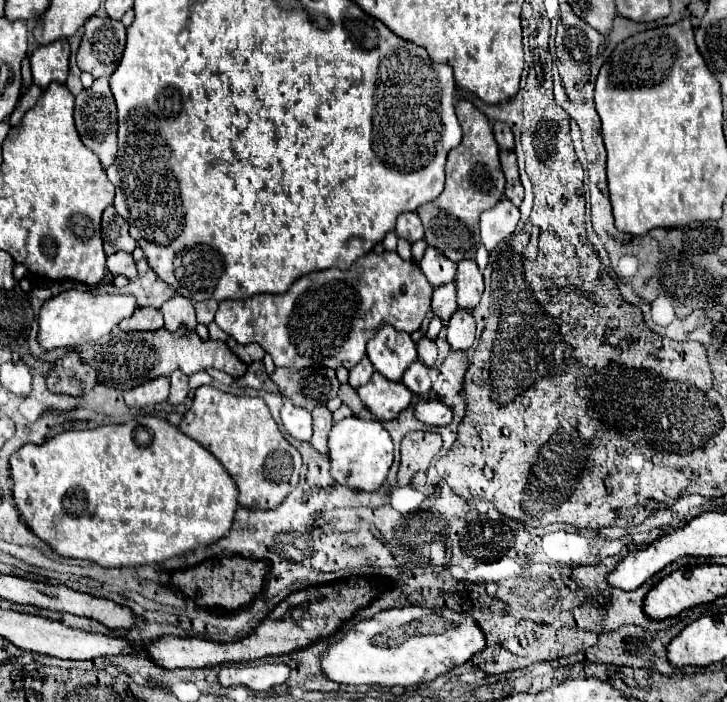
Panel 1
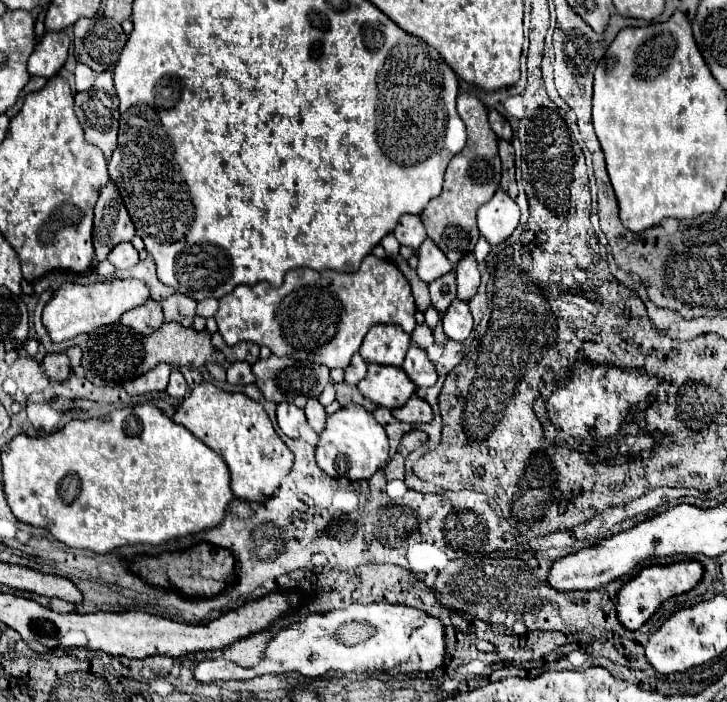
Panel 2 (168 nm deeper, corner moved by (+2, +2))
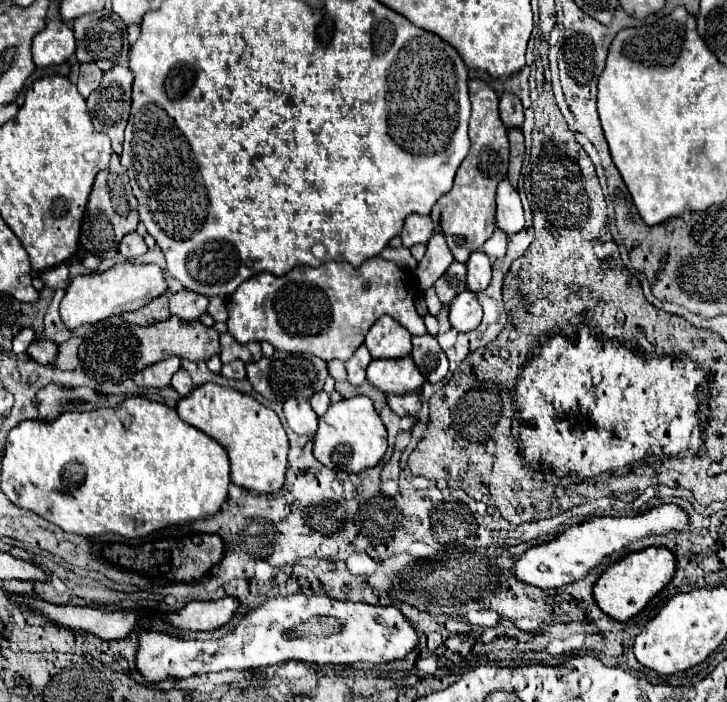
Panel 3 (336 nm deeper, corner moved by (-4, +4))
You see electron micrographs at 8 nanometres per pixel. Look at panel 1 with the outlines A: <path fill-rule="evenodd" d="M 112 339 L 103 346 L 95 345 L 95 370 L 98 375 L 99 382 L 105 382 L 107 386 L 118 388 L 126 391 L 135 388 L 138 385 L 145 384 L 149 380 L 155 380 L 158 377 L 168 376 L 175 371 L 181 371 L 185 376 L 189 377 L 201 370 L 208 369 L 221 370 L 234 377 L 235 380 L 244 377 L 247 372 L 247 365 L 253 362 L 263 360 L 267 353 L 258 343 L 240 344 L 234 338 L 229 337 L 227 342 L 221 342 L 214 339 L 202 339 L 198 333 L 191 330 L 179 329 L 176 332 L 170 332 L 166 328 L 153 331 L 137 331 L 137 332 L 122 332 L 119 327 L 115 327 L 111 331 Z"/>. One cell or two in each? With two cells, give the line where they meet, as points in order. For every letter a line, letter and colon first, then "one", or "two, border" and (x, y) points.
A: two, border (224, 343), (239, 359), (247, 364)

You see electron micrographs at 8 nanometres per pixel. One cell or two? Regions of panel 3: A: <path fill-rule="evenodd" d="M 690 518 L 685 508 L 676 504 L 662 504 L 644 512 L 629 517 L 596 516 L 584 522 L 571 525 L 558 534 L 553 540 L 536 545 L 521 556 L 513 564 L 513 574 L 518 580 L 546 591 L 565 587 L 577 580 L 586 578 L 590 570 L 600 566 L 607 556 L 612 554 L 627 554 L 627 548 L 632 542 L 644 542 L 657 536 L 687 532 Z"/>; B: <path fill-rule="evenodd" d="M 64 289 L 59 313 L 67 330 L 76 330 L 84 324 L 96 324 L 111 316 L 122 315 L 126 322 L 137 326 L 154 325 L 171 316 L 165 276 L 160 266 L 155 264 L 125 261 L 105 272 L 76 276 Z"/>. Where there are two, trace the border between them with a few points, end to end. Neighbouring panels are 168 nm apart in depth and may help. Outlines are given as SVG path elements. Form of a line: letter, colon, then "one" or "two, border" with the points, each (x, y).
A: one
B: two, border (166, 293), (157, 295), (139, 308), (126, 311), (122, 315)

